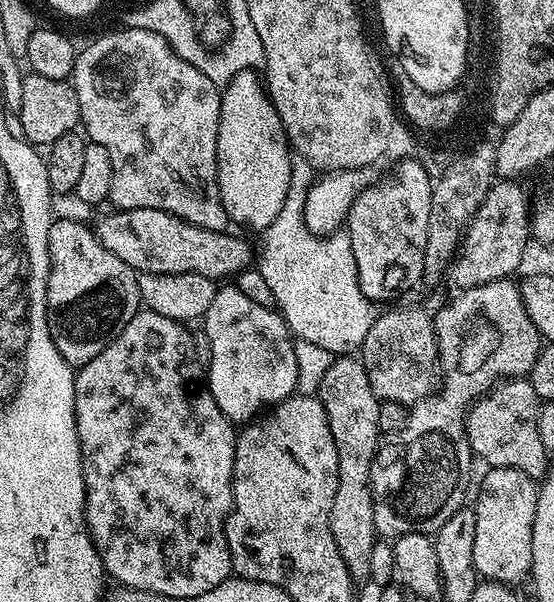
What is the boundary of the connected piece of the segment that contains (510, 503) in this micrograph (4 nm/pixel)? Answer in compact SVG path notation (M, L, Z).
M498 467L497 469L489 468L488 474L480 481L480 494L476 497L474 508L476 510L476 534L474 535L474 567L477 574L483 580L494 581L498 585L515 586L515 581L520 581L529 576L532 572L532 528L534 527L534 515L536 514L536 499L538 496L538 485L533 478L526 476L522 471L517 469L507 469L506 467Z

